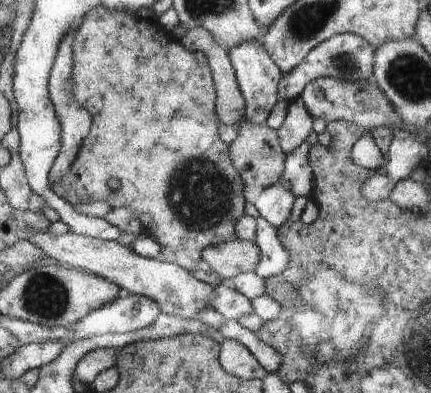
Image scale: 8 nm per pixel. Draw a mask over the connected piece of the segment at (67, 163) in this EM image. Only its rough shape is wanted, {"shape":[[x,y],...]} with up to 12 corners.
{"shape":[[76,32],[61,41],[49,83],[62,126],[61,152],[50,170],[58,182],[90,135],[92,115],[72,85]]}

